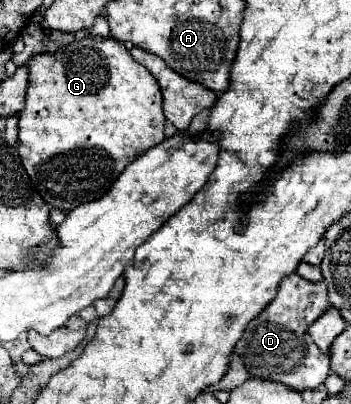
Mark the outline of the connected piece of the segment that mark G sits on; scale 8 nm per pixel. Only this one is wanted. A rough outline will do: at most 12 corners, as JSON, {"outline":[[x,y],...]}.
{"outline":[[115,38],[29,58],[19,154],[63,212],[165,140]]}

